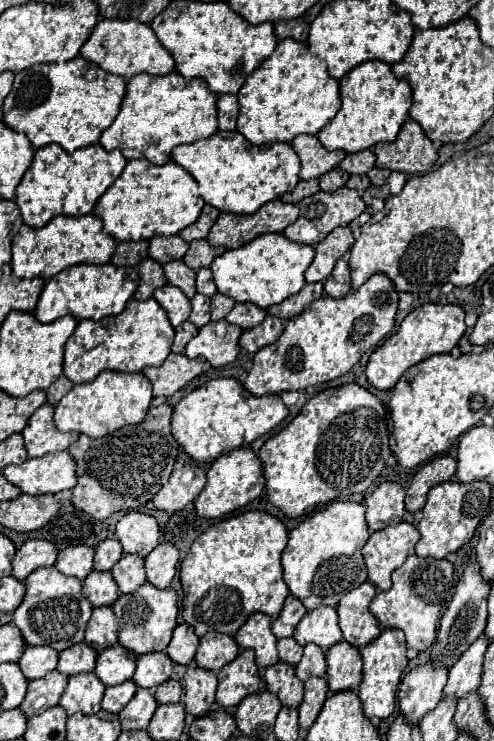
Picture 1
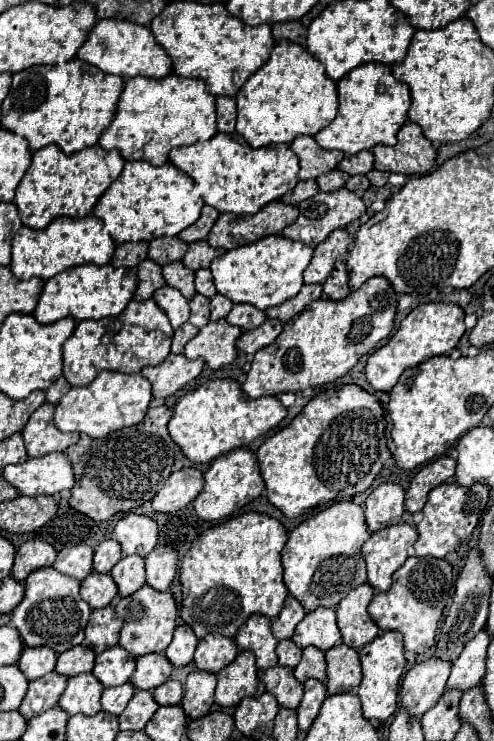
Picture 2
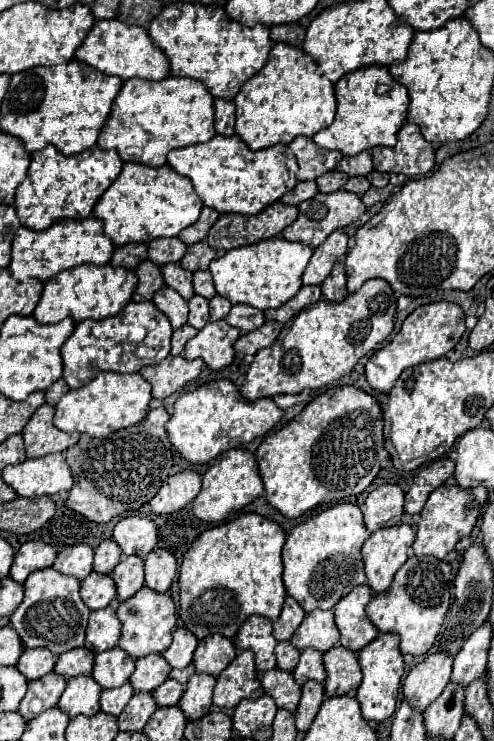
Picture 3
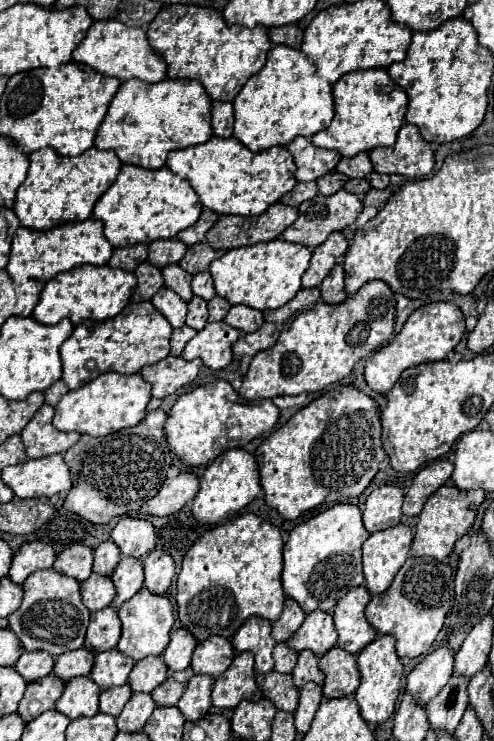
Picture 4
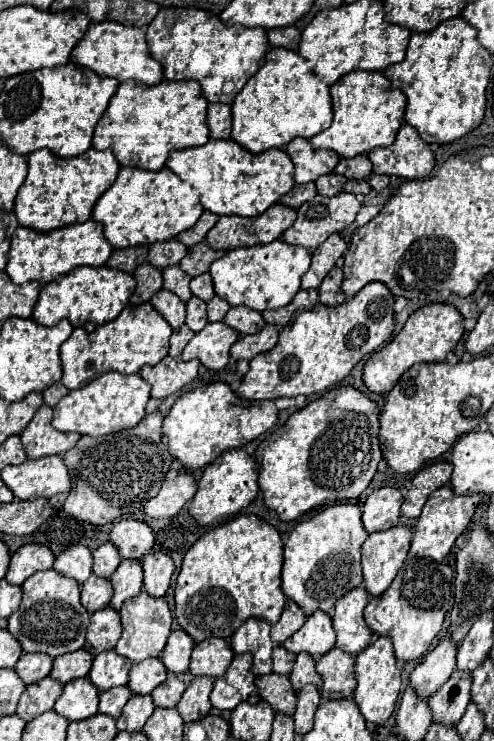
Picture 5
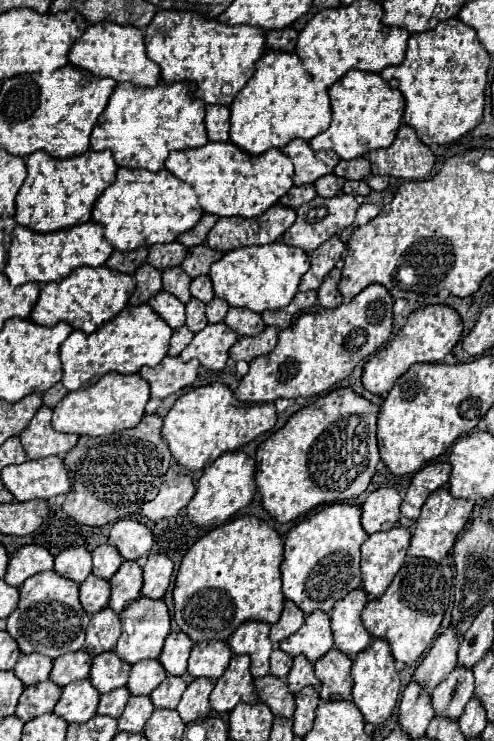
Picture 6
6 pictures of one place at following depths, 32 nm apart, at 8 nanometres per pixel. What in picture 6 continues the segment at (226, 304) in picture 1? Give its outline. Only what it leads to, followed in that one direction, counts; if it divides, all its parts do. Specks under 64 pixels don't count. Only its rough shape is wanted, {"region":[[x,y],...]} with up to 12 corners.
{"region":[[220,298],[206,304],[208,322],[222,322],[230,306]]}

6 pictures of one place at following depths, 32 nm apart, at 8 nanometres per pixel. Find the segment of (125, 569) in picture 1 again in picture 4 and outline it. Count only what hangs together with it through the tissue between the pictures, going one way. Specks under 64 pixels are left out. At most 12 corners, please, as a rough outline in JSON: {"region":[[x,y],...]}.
{"region":[[122,558],[110,580],[120,608],[144,584],[140,558]]}

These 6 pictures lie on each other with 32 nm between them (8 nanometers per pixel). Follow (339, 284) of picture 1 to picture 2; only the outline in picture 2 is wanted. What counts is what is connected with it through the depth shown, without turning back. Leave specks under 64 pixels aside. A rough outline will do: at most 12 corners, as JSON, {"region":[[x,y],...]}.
{"region":[[342,260],[322,284],[330,300],[348,296],[348,272]]}

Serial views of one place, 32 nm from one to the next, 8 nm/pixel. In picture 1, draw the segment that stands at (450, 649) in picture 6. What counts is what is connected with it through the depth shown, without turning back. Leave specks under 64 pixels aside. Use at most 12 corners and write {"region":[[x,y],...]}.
{"region":[[416,666],[404,676],[398,702],[418,724],[442,698],[448,668]]}

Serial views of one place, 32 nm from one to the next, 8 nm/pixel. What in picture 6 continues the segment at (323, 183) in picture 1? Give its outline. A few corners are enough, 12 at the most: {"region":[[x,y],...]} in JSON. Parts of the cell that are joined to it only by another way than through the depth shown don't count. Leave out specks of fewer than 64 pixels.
{"region":[[334,174],[314,182],[318,196],[332,198],[342,192],[344,178]]}

